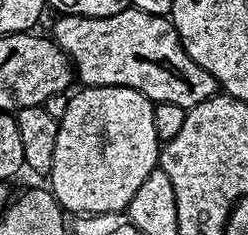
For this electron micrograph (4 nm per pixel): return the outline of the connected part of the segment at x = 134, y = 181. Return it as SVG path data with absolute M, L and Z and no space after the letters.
M83 86L78 90L76 96L68 99L65 118L58 120L57 146L53 150L53 166L49 173L50 190L67 214L79 212L75 214L96 216L102 212L122 212L129 206L133 194L137 194L141 182L159 168L161 141L157 126L153 126L155 104L137 90L121 86Z

